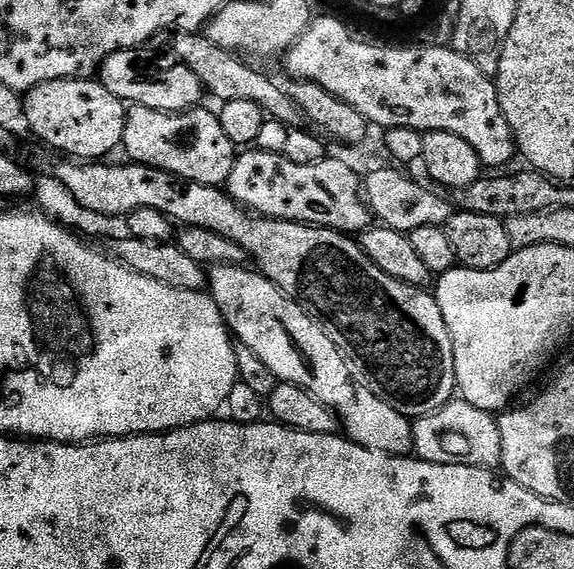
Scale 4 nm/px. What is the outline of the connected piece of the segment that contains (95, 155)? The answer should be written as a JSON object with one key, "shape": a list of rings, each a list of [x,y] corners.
{"shape":[[[65,78],[52,80],[48,84],[40,84],[32,88],[24,98],[24,122],[30,125],[30,130],[46,146],[59,150],[62,156],[69,156],[74,160],[102,160],[105,154],[122,146],[122,137],[126,127],[128,113],[127,103],[121,102],[108,88],[104,88],[101,81],[89,78]]]}

